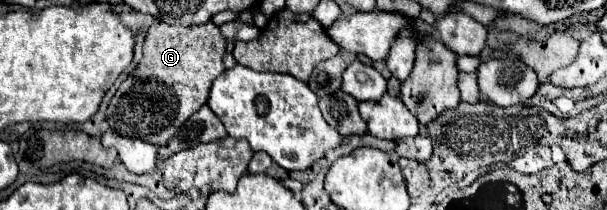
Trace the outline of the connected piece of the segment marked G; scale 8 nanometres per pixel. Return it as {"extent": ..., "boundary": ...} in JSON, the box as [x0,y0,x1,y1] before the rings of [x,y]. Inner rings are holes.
{"extent":[107,20,227,146],"boundary":[[[213,20],[197,24],[195,28],[175,28],[167,22],[153,24],[143,44],[141,64],[111,98],[107,108],[109,126],[123,136],[165,146],[169,138],[175,136],[175,130],[207,104],[211,82],[225,72],[225,48],[227,40]]]}

